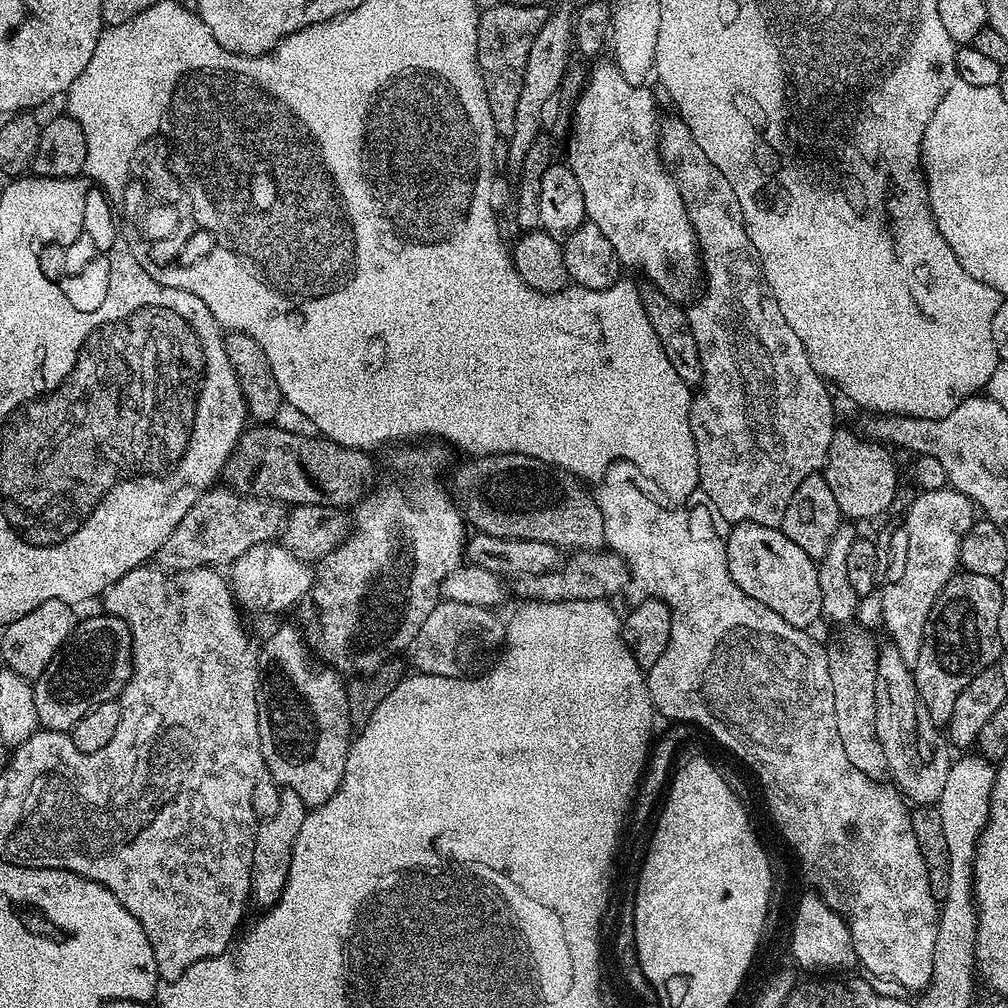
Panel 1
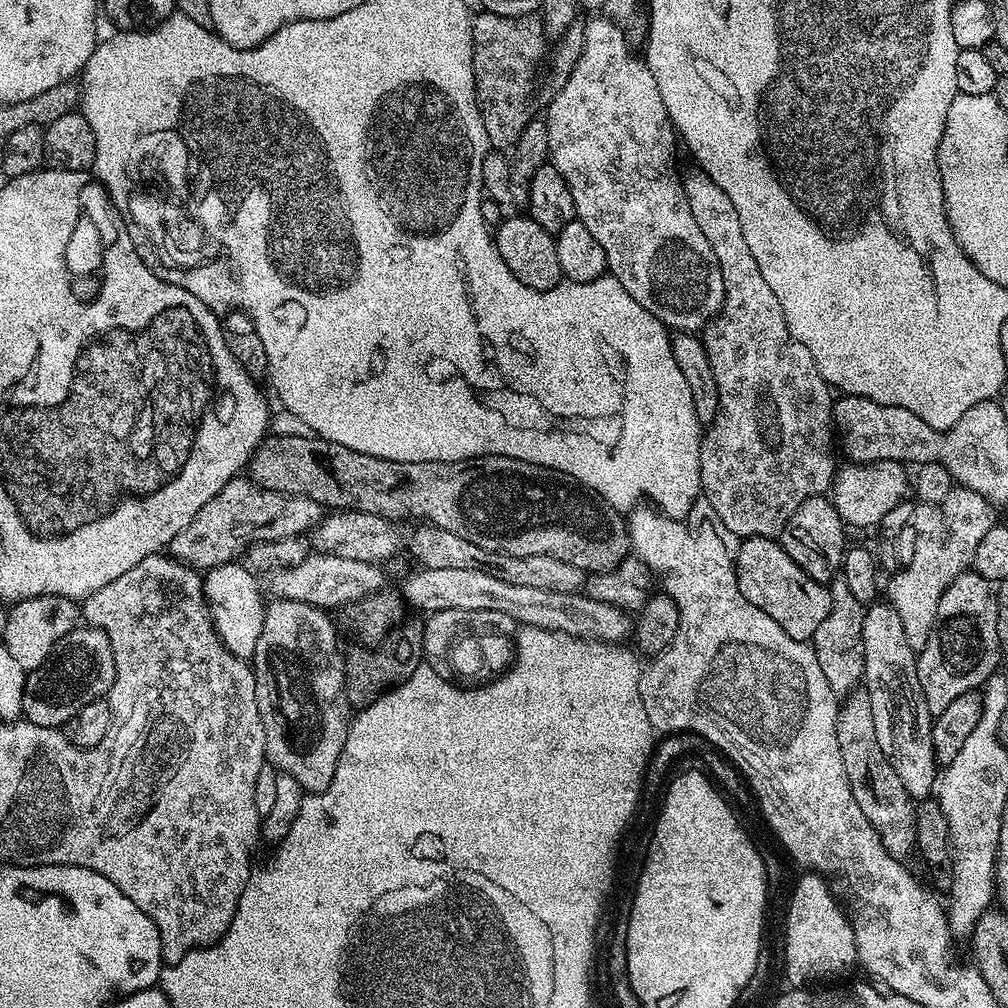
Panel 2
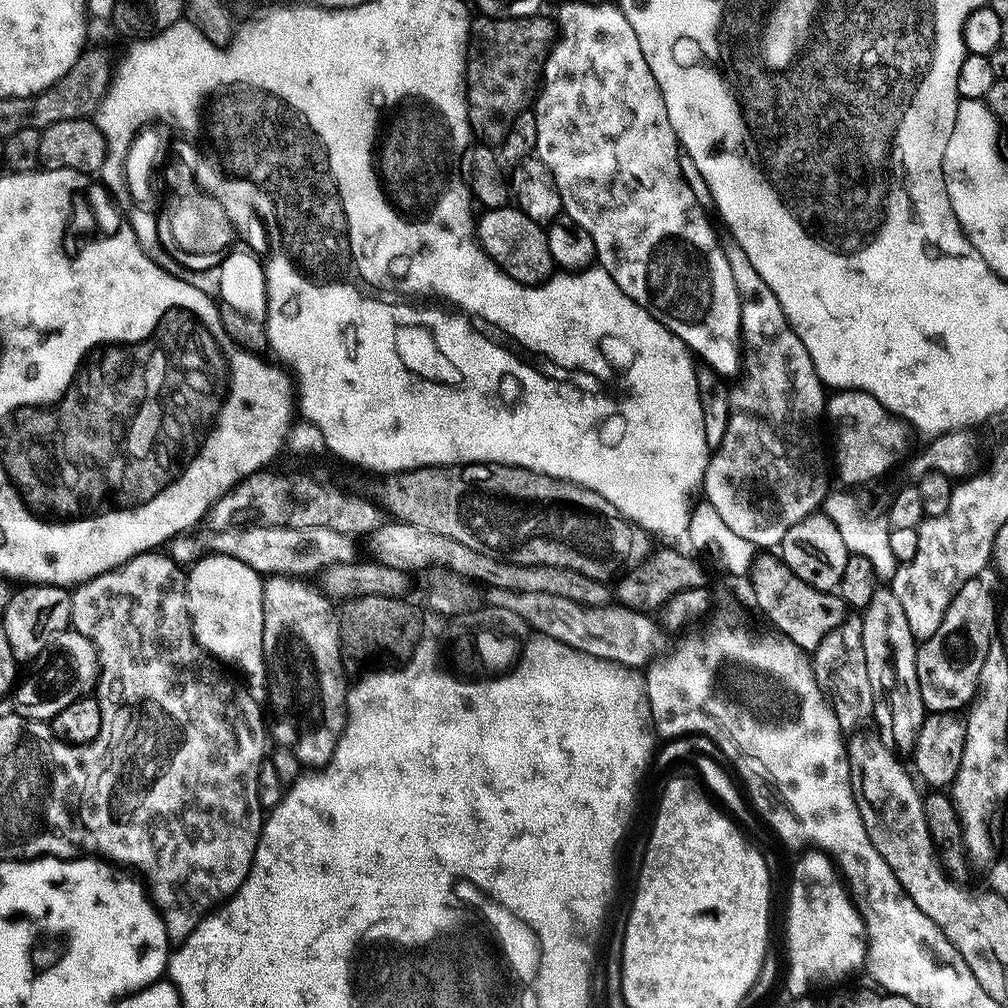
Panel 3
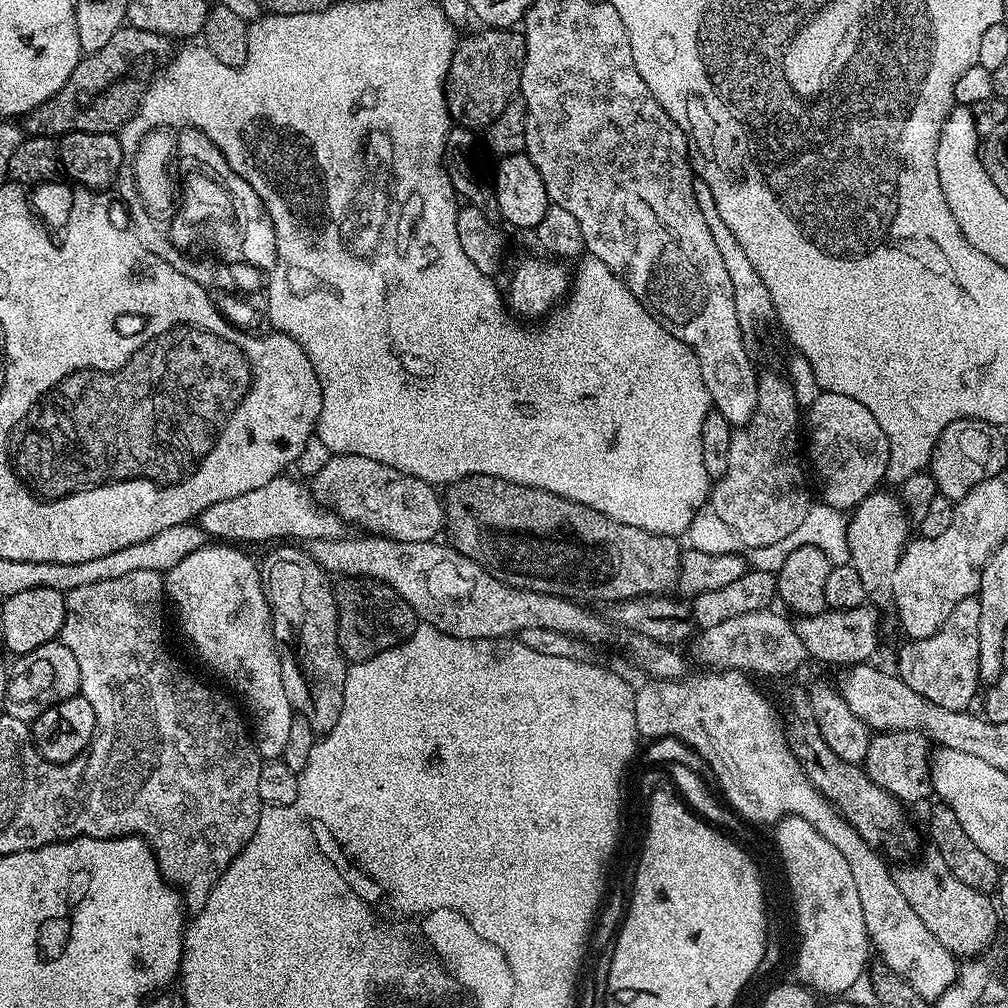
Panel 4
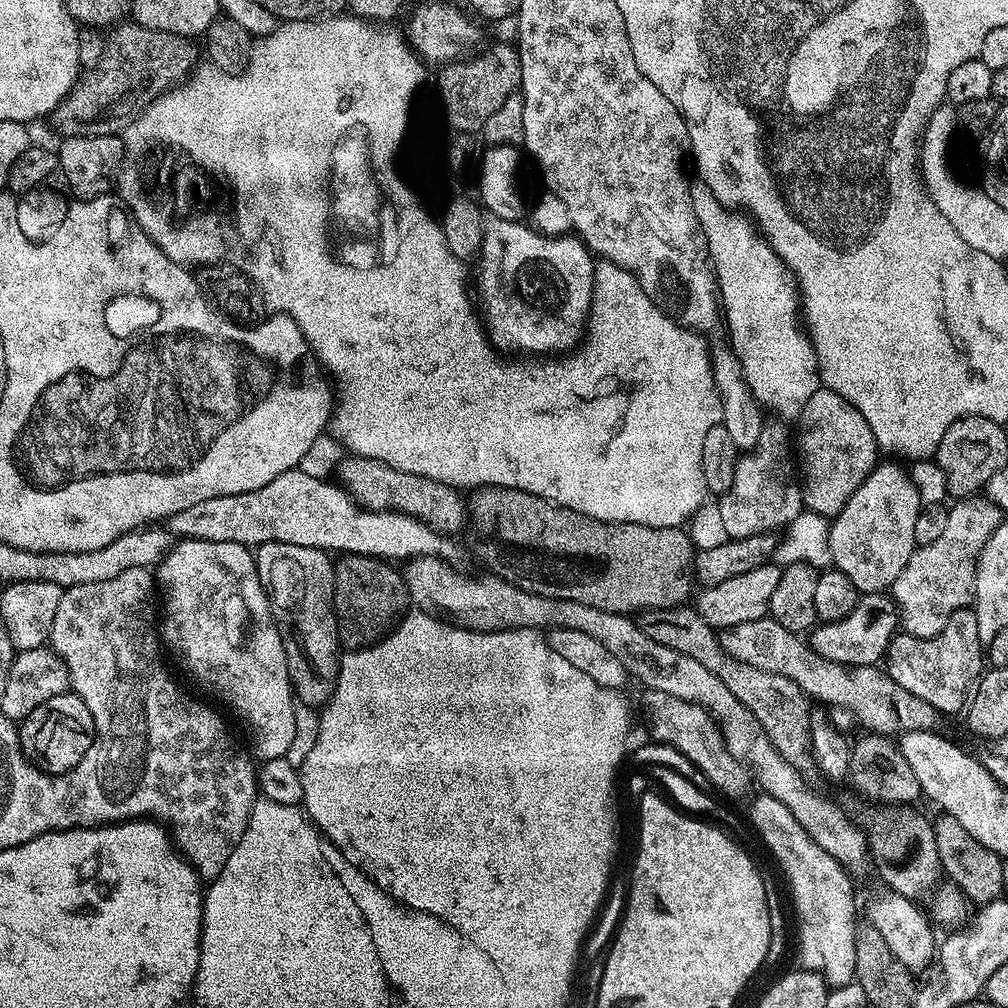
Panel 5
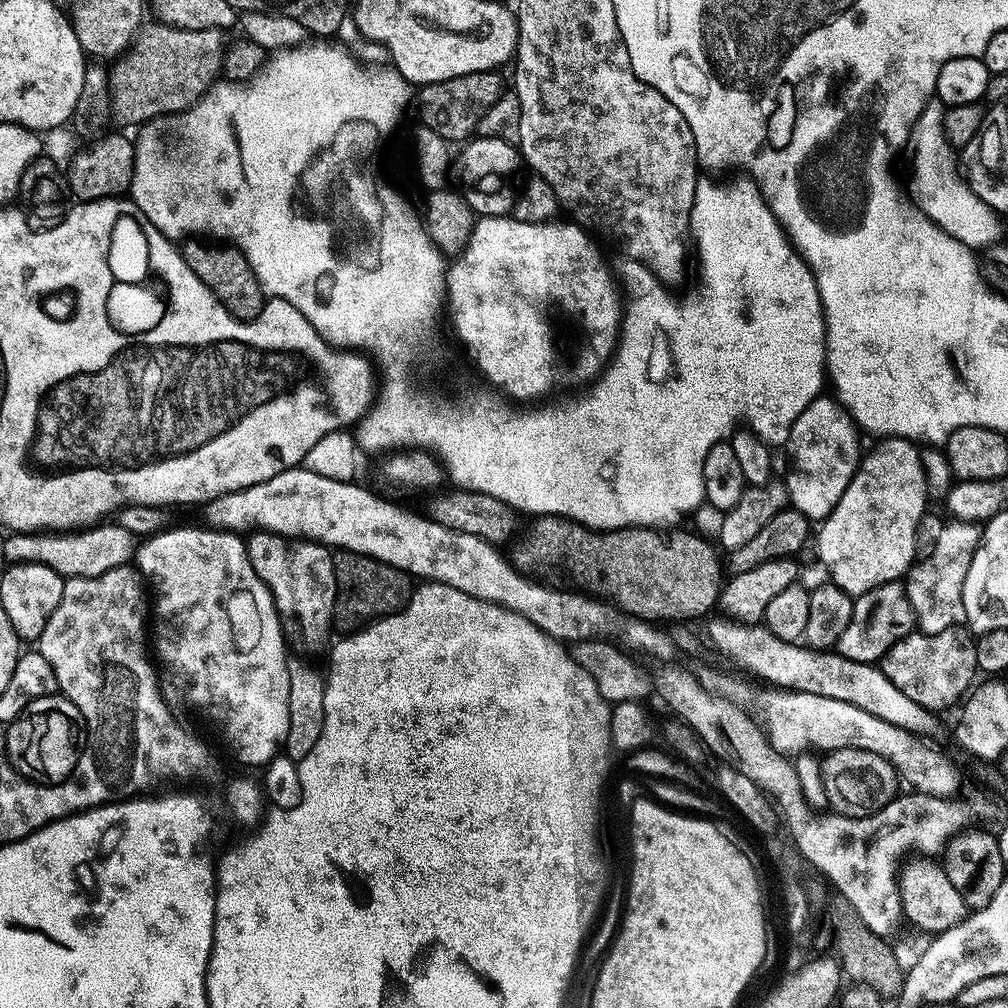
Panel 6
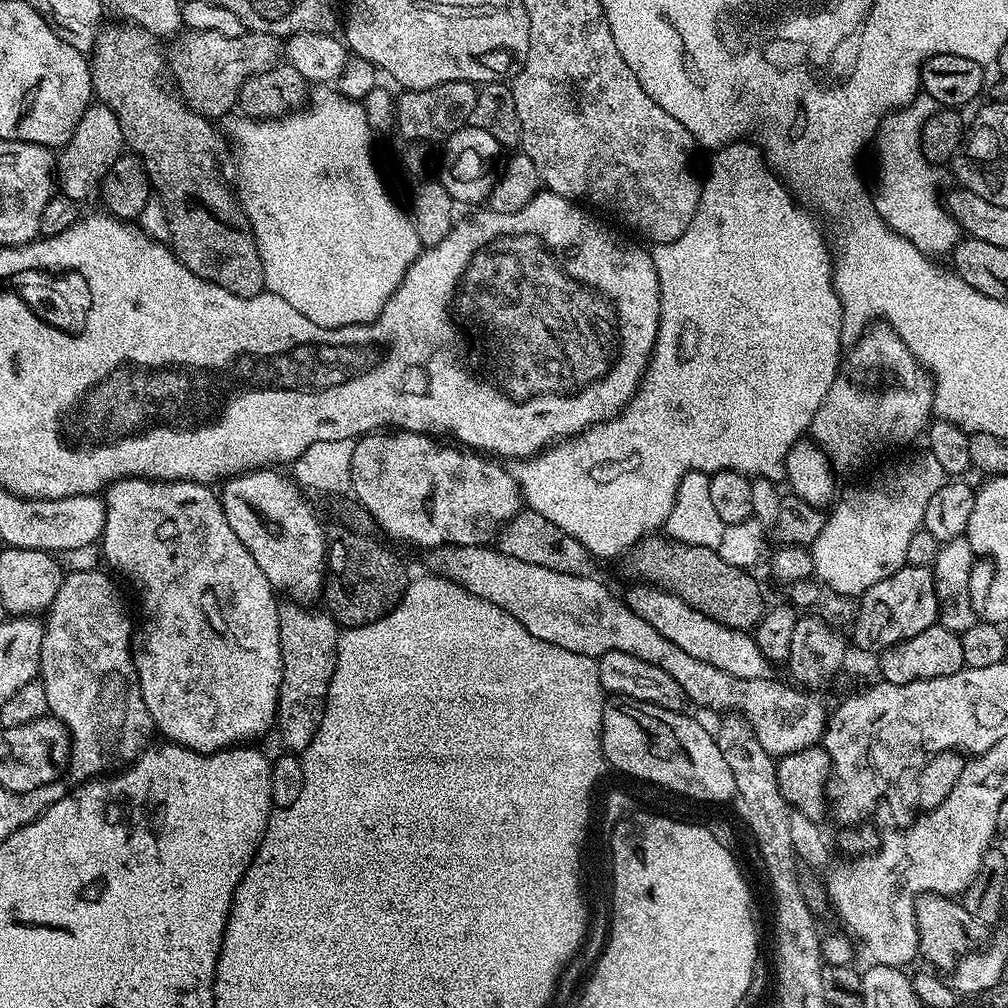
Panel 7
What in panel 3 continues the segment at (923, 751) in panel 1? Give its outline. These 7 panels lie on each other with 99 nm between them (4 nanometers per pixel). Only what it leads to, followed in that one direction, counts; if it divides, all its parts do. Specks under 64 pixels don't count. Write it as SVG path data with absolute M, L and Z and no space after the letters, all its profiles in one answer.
M878 586L874 598L862 610L862 647L866 653L866 675L870 677L870 690L874 694L872 720L880 740L893 749L909 749L916 741L916 734L926 709L918 686L916 674L916 650L918 641L910 634L902 602L891 587Z

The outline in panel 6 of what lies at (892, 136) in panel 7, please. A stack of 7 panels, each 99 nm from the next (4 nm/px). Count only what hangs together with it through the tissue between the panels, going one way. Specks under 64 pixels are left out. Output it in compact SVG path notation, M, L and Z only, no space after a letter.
M935 98L929 100L916 124L910 129L912 148L912 177L906 180L911 203L942 231L950 234L967 248L984 250L1001 239L997 213L982 202L962 175L957 153L944 137L944 113L946 105Z

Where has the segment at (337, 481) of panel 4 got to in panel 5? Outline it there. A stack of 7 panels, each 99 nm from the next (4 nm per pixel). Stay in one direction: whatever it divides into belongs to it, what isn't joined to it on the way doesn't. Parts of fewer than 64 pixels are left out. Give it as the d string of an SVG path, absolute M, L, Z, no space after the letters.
M351 454L341 461L338 476L348 495L371 512L400 512L441 534L456 534L452 532L462 531L464 523L469 523L470 508L465 497L463 500L457 489L429 476L394 470L394 466L386 466L374 458Z

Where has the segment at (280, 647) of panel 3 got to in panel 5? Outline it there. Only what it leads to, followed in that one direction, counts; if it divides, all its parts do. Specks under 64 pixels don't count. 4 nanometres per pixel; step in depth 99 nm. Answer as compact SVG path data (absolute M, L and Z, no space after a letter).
M266 542L254 552L260 584L272 605L272 619L286 650L292 691L313 706L328 703L336 685L342 645L336 633L334 578L336 565L325 549L290 546L286 542Z

